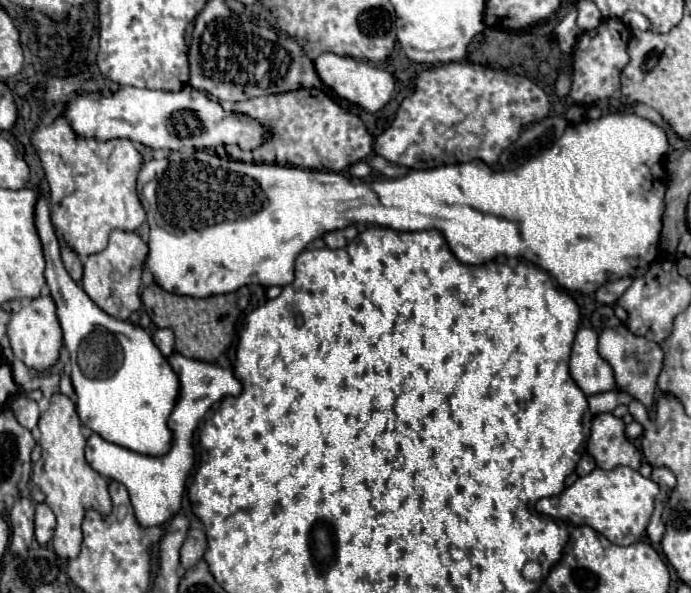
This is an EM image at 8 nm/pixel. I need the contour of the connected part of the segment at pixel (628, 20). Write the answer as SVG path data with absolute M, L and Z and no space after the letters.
M628 11L621 18L622 22L631 29L649 30L651 24L649 20L636 11Z

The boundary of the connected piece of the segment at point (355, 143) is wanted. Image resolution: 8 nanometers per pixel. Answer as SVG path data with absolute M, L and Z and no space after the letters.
M300 89L282 95L254 97L232 103L232 111L246 113L270 127L272 139L256 151L244 153L238 147L226 147L226 153L244 163L276 163L314 171L344 171L352 163L372 153L372 135L358 115L352 115L318 89Z

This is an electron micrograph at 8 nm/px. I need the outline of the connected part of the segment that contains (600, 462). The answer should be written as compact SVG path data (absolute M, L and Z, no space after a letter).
M602 413L592 419L588 453L600 469L614 469L618 465L628 465L632 469L640 467L638 449L626 439L622 419L612 413Z

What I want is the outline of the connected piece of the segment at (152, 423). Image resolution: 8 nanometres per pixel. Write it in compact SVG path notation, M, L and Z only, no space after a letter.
M40 197L36 205L36 229L46 257L46 283L58 307L64 345L70 351L70 375L78 395L76 409L82 423L102 439L120 447L152 457L164 455L172 445L168 417L180 391L178 375L142 327L104 313L68 275L60 259L58 237L50 223L44 197Z

